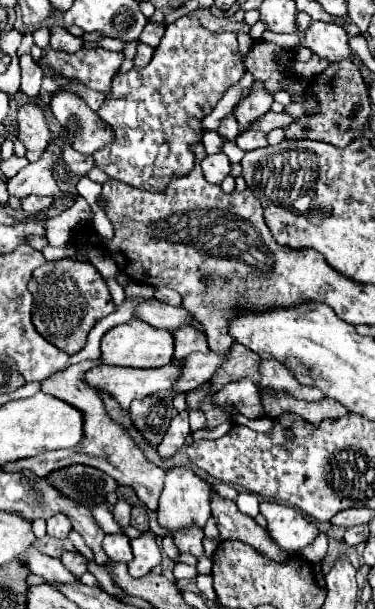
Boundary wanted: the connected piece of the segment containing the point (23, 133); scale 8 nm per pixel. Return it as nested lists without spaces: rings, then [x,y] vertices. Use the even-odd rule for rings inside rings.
[[[26,102],[18,108],[18,140],[26,146],[26,156],[36,162],[50,142],[50,128],[44,110],[36,102]]]

